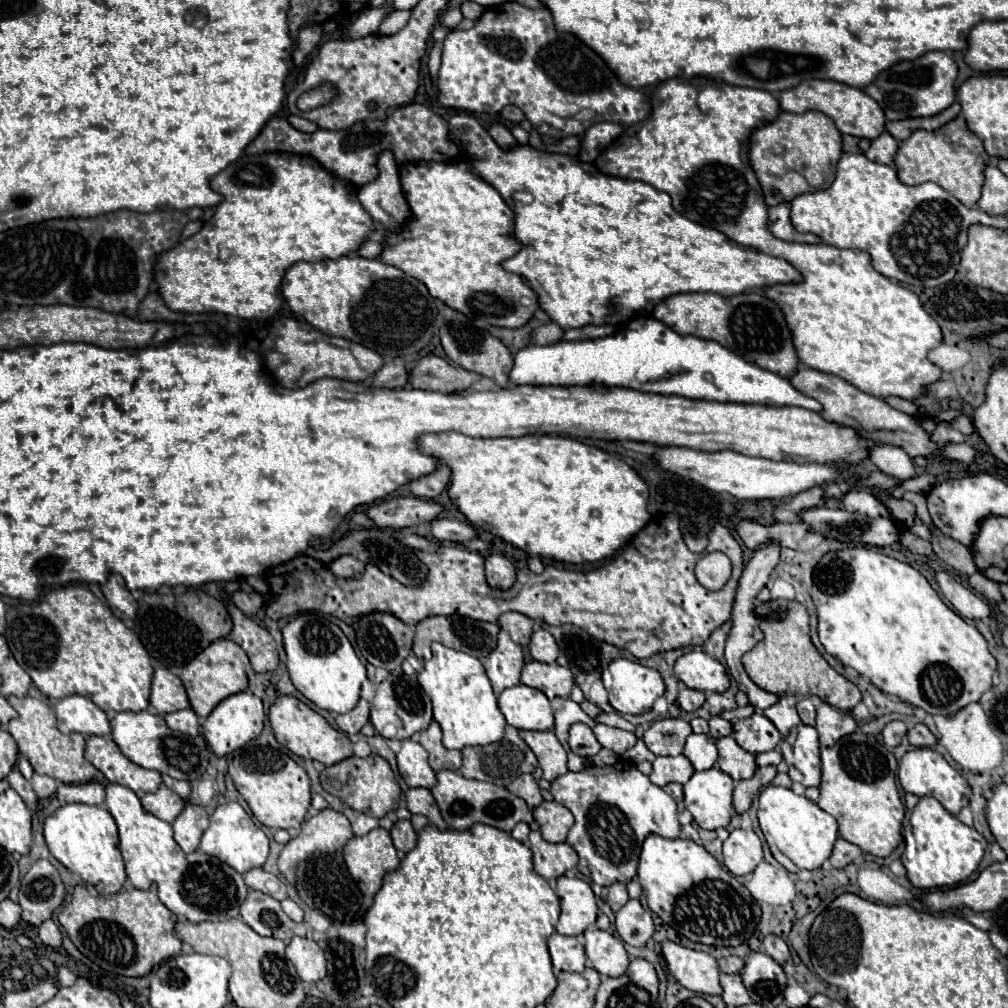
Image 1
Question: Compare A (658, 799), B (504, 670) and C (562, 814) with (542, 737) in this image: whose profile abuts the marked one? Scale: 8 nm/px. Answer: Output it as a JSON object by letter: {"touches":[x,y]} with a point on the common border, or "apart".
{"A":{"touches":[559,776]},"B":"apart","C":"apart"}

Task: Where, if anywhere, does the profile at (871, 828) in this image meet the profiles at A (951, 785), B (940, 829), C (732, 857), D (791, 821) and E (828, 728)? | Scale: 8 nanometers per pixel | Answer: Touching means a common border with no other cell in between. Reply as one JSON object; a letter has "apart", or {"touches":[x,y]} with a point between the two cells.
{"A":{"touches":[896,776]},"B":{"touches":[902,832]},"C":"apart","D":{"touches":[829,814]},"E":{"touches":[839,739]}}

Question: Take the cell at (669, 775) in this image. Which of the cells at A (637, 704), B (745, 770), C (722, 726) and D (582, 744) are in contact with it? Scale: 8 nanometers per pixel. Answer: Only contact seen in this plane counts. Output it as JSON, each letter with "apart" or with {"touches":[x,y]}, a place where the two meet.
{"A":"apart","B":"apart","C":"apart","D":"apart"}

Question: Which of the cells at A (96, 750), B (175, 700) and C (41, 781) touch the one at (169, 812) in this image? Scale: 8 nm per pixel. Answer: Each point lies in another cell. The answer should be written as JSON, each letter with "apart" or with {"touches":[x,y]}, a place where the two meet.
{"A":{"touches":[151,792]},"B":"apart","C":"apart"}

